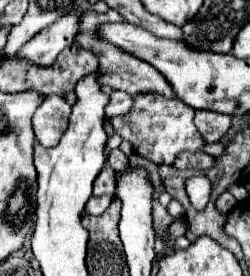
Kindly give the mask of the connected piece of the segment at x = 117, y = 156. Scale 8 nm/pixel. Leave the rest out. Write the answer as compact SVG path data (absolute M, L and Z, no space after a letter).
M113 149L111 155L109 155L109 159L107 159L107 163L109 163L117 173L121 173L121 169L127 165L127 155L125 155L121 149Z

